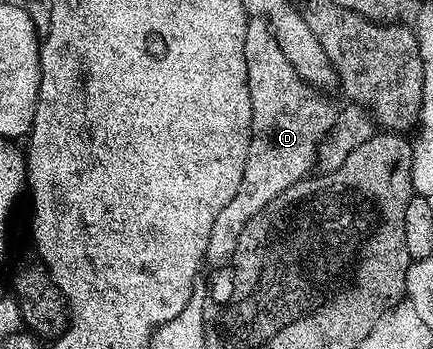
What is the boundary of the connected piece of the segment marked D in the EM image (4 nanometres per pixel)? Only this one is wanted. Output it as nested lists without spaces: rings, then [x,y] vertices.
[[[251,21],[247,24],[245,37],[245,69],[247,70],[247,84],[249,85],[249,105],[251,106],[251,140],[245,173],[241,177],[239,192],[217,213],[217,221],[213,221],[213,229],[209,233],[209,245],[206,258],[215,265],[230,260],[239,247],[239,238],[247,227],[250,219],[258,220],[263,210],[275,198],[286,196],[296,185],[302,184],[312,174],[319,158],[319,147],[333,129],[337,107],[334,107],[316,88],[308,86],[294,71],[293,65],[286,59],[272,35],[271,28],[266,22]]]

